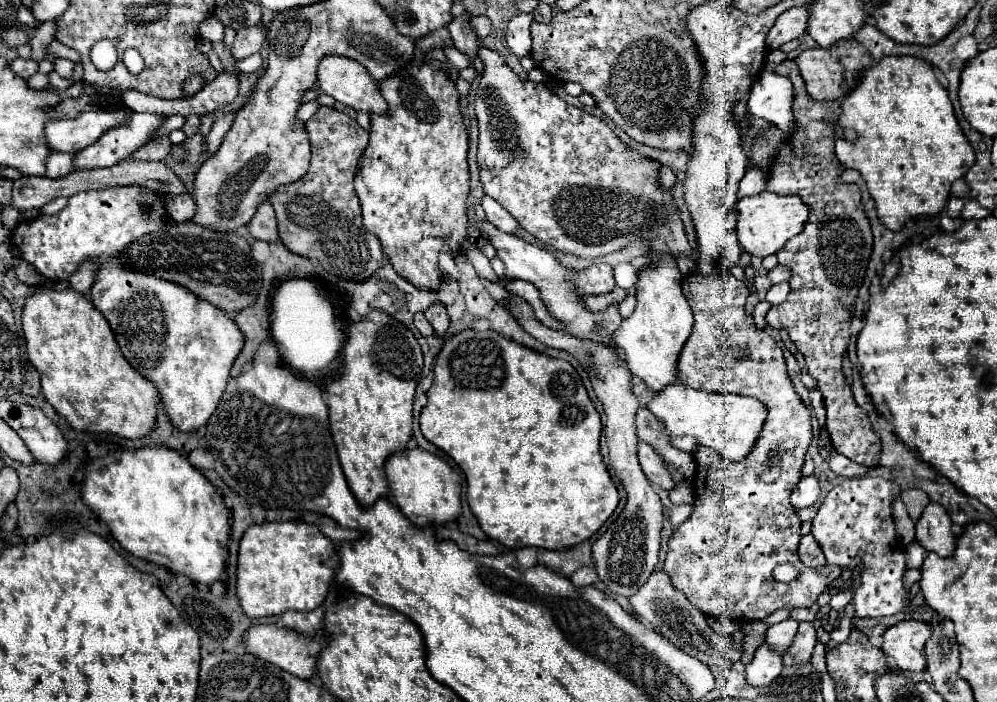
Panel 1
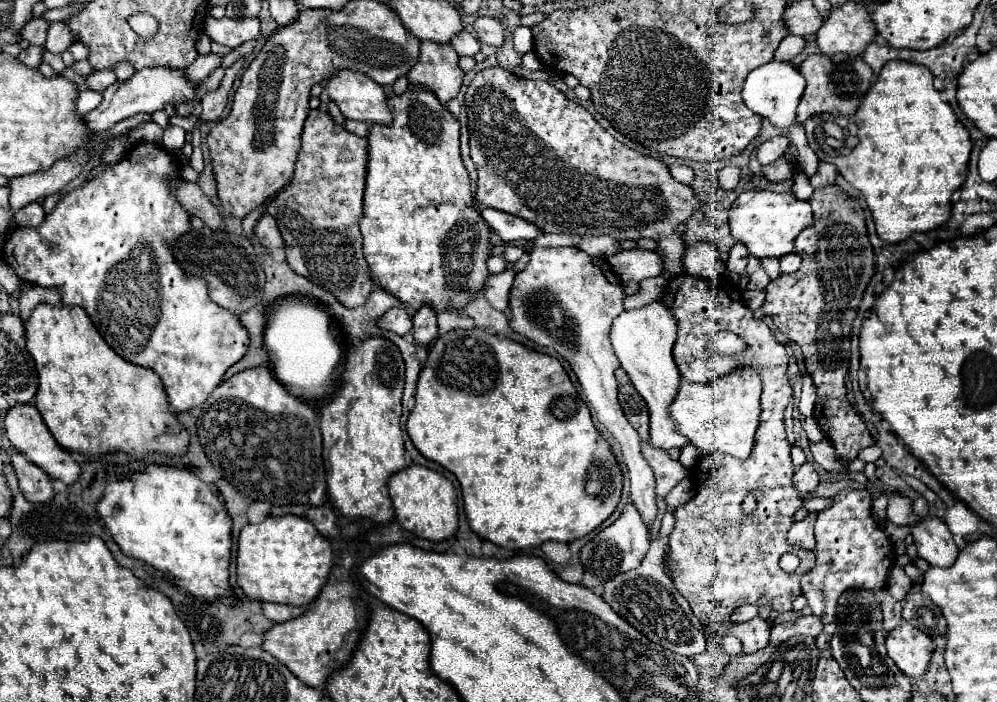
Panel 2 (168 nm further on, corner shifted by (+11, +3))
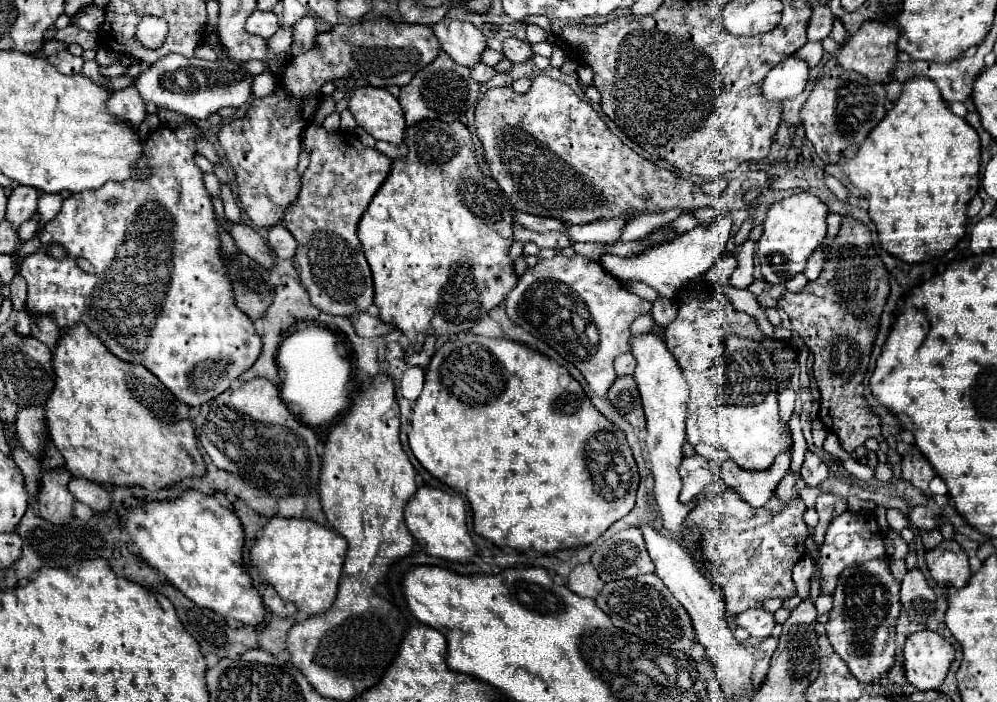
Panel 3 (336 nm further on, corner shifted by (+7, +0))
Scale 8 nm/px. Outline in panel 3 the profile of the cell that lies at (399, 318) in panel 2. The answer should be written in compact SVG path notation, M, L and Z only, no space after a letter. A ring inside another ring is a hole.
M357 313L353 317L349 317L353 321L353 329L359 337L383 337L387 331L393 329L393 325L381 323L379 317L373 317L369 313Z

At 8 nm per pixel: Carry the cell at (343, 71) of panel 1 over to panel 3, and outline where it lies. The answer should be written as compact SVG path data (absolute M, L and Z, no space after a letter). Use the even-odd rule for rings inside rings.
M361 87L349 99L349 111L377 141L401 145L405 139L405 115L401 103L381 87Z

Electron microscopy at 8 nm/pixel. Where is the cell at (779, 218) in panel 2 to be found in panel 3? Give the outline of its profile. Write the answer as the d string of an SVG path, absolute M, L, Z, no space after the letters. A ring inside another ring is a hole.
M811 193L791 195L769 207L767 219L763 221L765 231L757 243L757 257L767 283L785 283L797 273L803 273L807 259L821 245L827 233L827 223L825 223L827 215L829 215L829 207L817 195ZM775 255L779 257L781 263L775 263Z

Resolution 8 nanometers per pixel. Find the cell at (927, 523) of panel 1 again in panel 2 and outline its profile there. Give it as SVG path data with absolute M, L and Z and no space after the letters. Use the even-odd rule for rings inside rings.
M919 518L911 536L919 556L931 566L949 566L957 558L959 548L955 546L953 534L941 518Z

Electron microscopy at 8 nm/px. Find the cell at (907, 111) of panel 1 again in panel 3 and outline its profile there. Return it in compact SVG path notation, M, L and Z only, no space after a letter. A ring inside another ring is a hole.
M925 77L909 79L893 109L889 109L875 131L869 133L869 139L865 139L857 155L839 165L869 203L869 217L877 227L881 247L889 255L915 265L927 257L941 257L963 239L967 229L967 205L979 191L981 145L977 131L965 119L957 119L949 105L941 101L933 81Z

